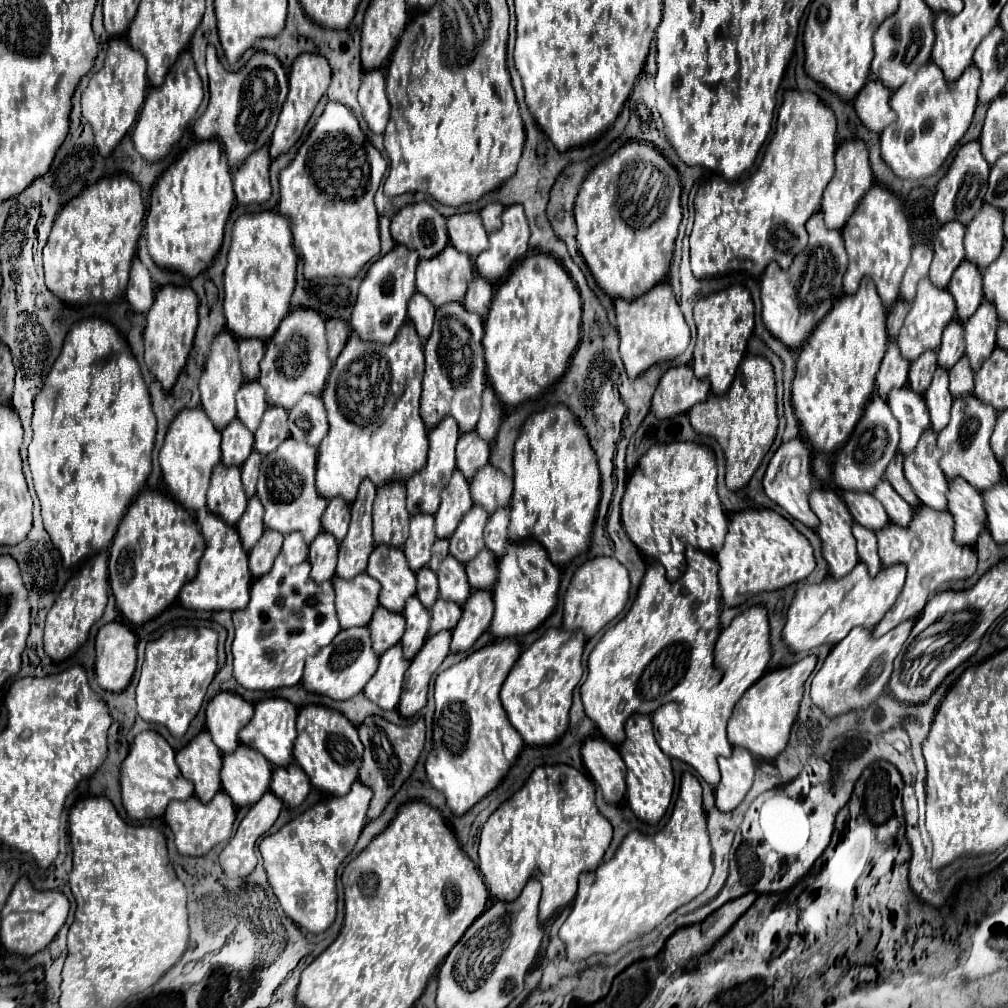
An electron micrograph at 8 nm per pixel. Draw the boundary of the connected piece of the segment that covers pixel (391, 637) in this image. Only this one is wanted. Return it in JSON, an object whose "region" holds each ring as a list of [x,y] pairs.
{"region":[[[378,606],[368,624],[368,630],[372,638],[372,648],[380,656],[382,652],[398,644],[398,640],[402,638],[402,632],[406,630],[406,620],[402,620],[402,614],[392,614],[392,612],[386,612],[386,608]]]}

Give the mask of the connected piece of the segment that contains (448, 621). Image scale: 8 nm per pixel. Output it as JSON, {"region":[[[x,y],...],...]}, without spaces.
{"region":[[[436,600],[436,604],[430,610],[432,620],[430,620],[430,628],[428,628],[428,636],[434,636],[442,630],[452,630],[454,624],[458,624],[462,610],[458,604],[448,602],[448,600]]]}

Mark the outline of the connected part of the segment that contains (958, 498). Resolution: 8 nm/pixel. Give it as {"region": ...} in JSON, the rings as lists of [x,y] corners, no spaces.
{"region":[[[952,480],[948,490],[948,512],[954,518],[954,540],[960,546],[974,546],[986,526],[982,496],[964,480]]]}

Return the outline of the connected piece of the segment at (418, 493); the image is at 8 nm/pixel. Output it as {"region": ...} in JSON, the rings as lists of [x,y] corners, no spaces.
{"region":[[[446,418],[442,420],[442,424],[438,424],[438,428],[432,428],[428,438],[430,438],[430,450],[428,450],[428,462],[426,466],[416,472],[408,482],[406,482],[406,490],[408,490],[408,508],[410,514],[436,514],[438,506],[440,506],[440,494],[446,488],[446,484],[450,482],[452,472],[456,470],[456,456],[454,456],[454,448],[458,442],[458,424],[454,424],[454,420]]]}

